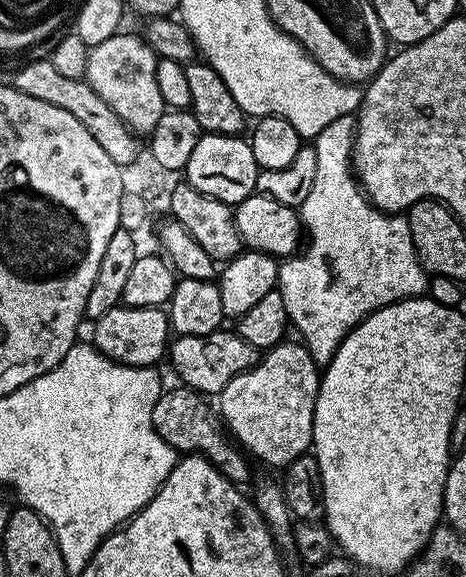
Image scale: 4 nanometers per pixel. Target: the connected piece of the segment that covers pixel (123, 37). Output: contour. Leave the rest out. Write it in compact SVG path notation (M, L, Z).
M118 32L110 40L91 47L84 78L110 104L110 108L125 122L129 130L137 136L151 135L154 124L162 120L166 103L160 91L160 78L156 75L158 59L139 33Z

